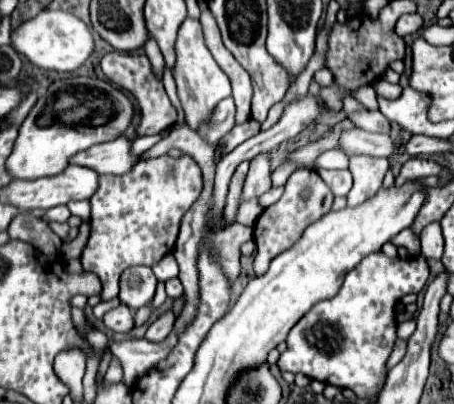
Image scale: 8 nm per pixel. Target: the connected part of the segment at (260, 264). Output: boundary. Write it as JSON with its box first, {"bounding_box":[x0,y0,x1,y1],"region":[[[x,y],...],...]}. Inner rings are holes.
{"bounding_box":[254,170,334,276],"region":[[[296,170],[288,178],[286,190],[284,190],[282,198],[278,200],[278,204],[272,204],[270,208],[266,208],[260,214],[260,218],[258,218],[256,226],[254,226],[254,242],[256,242],[254,272],[256,272],[256,276],[260,276],[260,274],[264,274],[268,270],[268,264],[272,262],[272,258],[276,258],[278,254],[292,248],[292,244],[296,244],[296,240],[300,240],[300,236],[304,234],[304,230],[310,224],[314,224],[318,218],[328,214],[332,202],[334,202],[334,194],[332,194],[332,190],[326,186],[326,182],[320,178],[320,174],[316,170]],[[304,188],[310,190],[308,200],[300,198],[300,192]]]}

